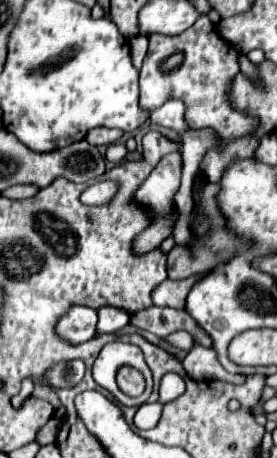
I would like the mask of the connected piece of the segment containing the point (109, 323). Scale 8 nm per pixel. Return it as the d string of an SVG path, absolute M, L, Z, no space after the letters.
M103 306L97 312L97 336L101 334L115 334L119 332L125 324L129 324L129 314L125 310L113 308L113 306Z

